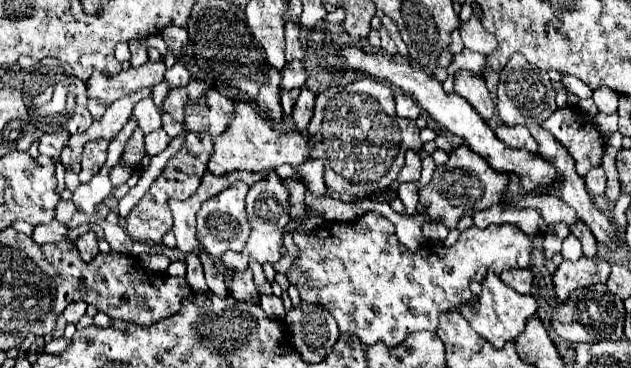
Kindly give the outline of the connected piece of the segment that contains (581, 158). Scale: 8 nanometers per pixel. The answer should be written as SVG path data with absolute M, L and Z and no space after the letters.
M557 109L557 113L543 121L543 127L551 131L561 145L565 145L565 149L577 163L577 173L585 177L593 167L601 167L605 143L595 127L575 125L573 121L567 121L565 115L567 109Z

